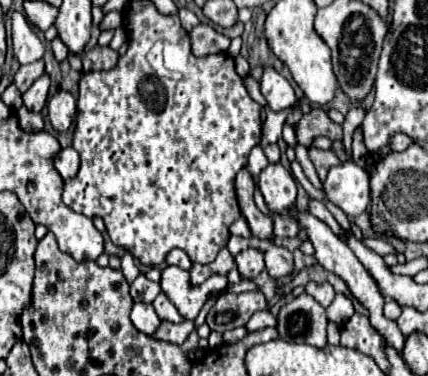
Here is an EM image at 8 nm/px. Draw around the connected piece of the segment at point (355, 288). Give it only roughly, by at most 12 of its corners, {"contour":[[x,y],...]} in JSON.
{"contour":[[310,212],[296,220],[316,260],[346,282],[372,328],[402,352],[404,336],[382,314],[384,296],[354,252]]}

